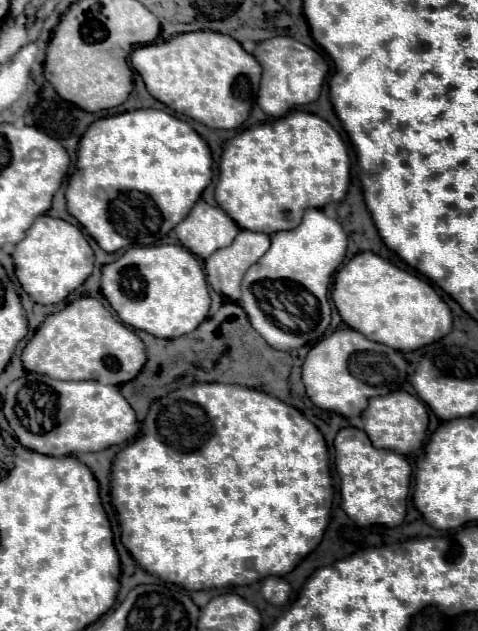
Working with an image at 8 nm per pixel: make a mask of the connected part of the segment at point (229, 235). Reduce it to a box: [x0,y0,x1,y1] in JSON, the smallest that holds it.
[174,201,240,259]

